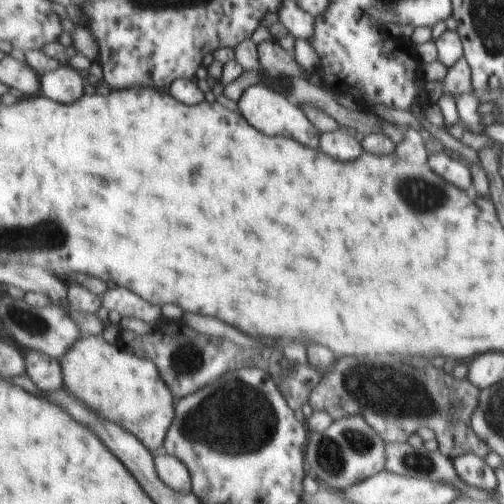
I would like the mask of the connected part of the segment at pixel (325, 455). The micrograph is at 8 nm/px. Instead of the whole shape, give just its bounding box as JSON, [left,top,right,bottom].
[306,414,386,488]

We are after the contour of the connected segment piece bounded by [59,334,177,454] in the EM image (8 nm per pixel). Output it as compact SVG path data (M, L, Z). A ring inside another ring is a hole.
M84 335L59 358L63 366L63 390L97 410L109 422L123 426L156 454L165 444L171 422L175 422L175 394L151 359L125 350L119 343L108 344L102 335Z

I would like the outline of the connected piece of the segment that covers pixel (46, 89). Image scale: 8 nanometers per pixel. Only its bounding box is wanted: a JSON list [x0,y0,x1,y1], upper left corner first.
[40,65,85,104]

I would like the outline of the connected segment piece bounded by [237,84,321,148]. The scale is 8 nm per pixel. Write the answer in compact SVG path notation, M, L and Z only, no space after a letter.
M262 84L249 86L245 90L244 96L241 96L241 100L237 102L237 105L239 112L257 130L263 130L265 134L271 134L271 136L279 136L279 134L291 136L291 138L295 138L295 140L303 142L305 146L311 146L311 148L317 148L320 144L321 134L314 125L314 122L307 118L306 111L271 87L266 87Z

